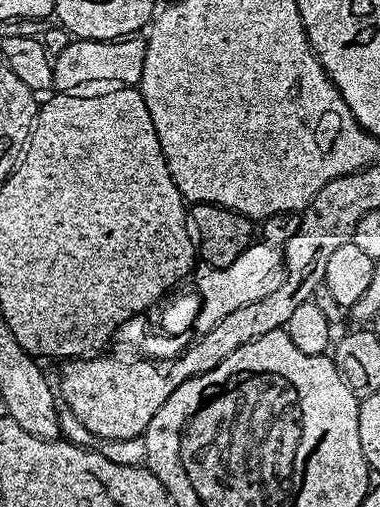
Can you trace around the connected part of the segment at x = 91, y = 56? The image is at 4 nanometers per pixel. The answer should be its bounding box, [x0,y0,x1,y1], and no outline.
[52,36,145,92]

